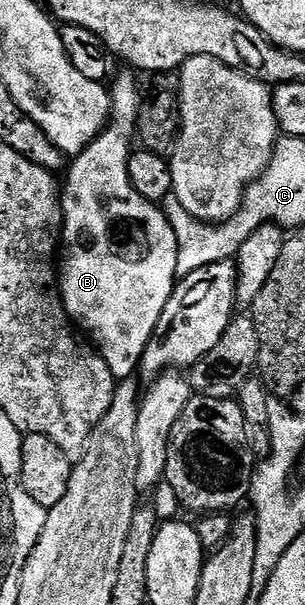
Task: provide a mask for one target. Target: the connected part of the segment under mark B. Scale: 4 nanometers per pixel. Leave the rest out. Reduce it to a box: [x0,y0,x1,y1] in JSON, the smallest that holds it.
[60,76,178,382]

